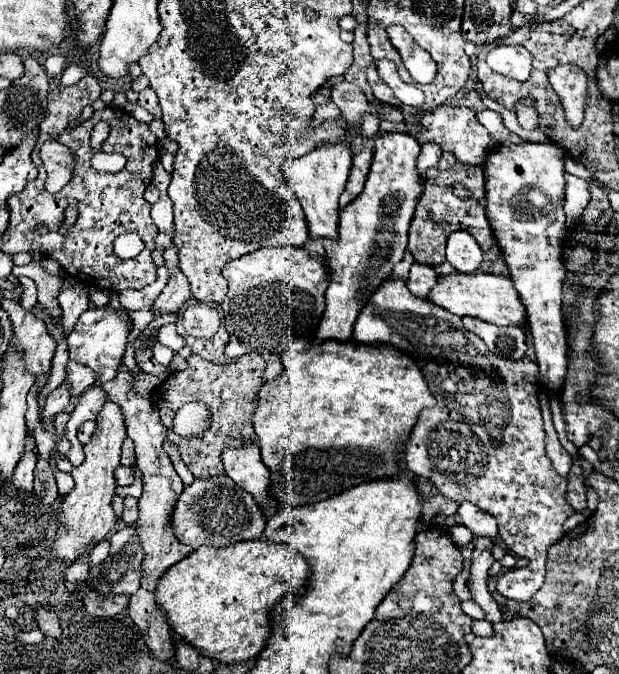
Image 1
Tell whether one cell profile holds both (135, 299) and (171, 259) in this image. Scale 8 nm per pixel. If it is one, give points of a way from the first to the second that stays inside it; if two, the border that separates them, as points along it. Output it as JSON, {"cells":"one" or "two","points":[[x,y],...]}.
{"cells":"two","points":[[152,310],[153,303],[161,295],[162,290],[167,287],[167,283],[169,283],[169,269],[164,265]]}

